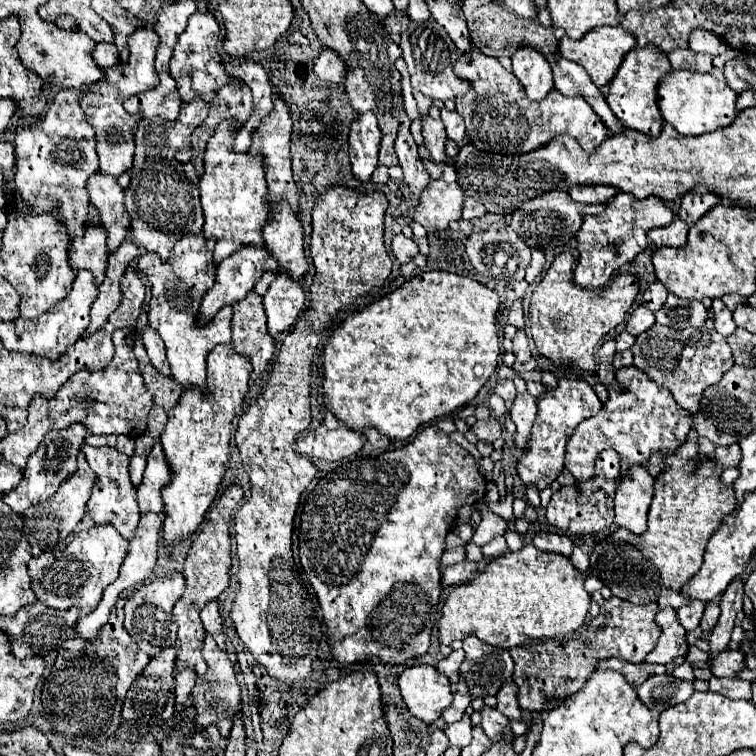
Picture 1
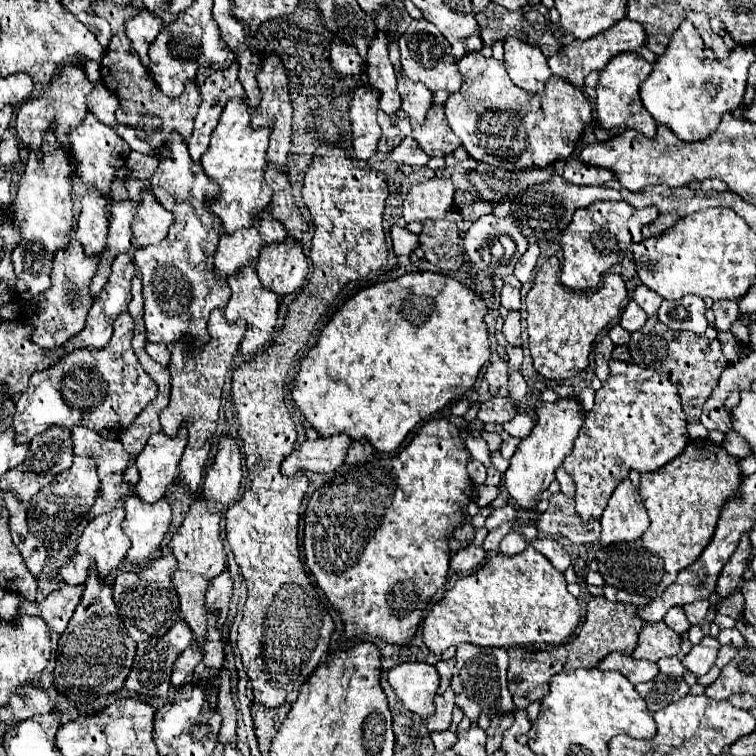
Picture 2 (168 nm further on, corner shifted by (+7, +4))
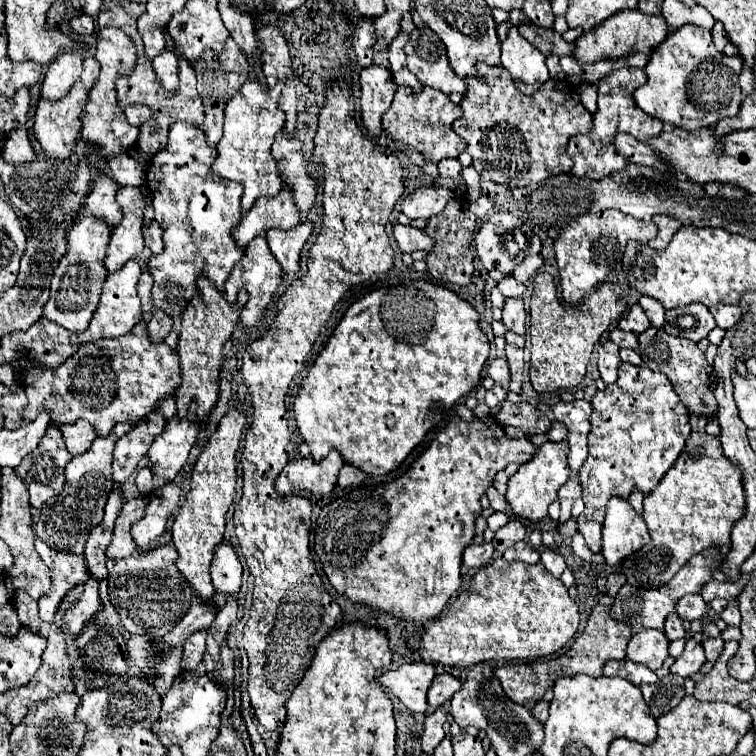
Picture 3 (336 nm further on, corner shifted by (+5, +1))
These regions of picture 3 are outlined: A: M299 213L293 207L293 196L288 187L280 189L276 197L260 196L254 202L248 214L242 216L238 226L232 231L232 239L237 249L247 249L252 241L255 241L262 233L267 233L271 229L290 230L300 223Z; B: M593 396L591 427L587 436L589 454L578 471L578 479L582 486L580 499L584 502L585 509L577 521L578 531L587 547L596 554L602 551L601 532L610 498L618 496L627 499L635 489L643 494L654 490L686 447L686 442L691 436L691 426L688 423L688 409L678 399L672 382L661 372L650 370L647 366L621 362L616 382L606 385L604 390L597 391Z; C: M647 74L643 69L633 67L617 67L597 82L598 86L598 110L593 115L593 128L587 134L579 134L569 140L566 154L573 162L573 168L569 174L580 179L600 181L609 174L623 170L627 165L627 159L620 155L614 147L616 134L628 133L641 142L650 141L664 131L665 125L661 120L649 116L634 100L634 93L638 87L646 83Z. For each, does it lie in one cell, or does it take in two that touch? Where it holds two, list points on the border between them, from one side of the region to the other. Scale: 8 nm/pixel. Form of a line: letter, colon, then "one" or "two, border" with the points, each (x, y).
A: one
B: one
C: one

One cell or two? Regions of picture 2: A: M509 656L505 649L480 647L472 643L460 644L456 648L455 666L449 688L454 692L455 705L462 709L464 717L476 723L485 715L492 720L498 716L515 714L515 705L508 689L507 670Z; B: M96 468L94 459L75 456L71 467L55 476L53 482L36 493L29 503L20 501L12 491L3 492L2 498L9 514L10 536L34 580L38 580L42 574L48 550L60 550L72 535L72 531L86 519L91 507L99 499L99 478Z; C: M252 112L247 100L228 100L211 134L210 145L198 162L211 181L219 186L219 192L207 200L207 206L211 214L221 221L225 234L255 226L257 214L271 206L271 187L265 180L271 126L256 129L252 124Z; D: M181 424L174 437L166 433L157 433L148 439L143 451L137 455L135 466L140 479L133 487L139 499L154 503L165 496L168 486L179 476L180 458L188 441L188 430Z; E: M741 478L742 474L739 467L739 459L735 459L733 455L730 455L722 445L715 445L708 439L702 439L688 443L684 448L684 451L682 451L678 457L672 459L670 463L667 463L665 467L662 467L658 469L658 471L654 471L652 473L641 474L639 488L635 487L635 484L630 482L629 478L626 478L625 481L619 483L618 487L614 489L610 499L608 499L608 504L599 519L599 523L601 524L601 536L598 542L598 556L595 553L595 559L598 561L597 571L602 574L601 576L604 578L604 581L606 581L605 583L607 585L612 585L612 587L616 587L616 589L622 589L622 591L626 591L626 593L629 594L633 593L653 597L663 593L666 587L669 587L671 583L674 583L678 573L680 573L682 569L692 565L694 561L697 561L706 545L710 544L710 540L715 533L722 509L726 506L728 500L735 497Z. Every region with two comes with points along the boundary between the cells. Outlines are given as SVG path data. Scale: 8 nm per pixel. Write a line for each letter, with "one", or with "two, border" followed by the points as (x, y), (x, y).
A: one
B: two, border (27, 503), (27, 526), (48, 549)
C: one
D: one
E: two, border (638, 488), (637, 491), (647, 513), (647, 528), (635, 540), (616, 542), (599, 547)

